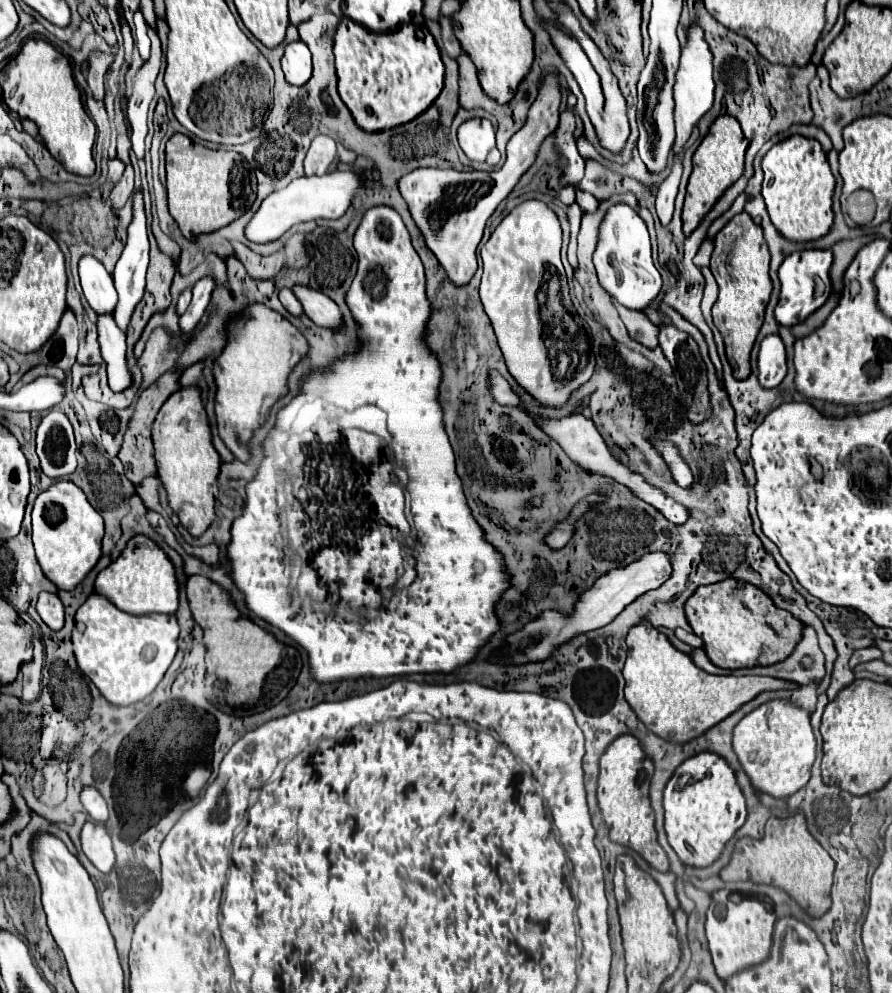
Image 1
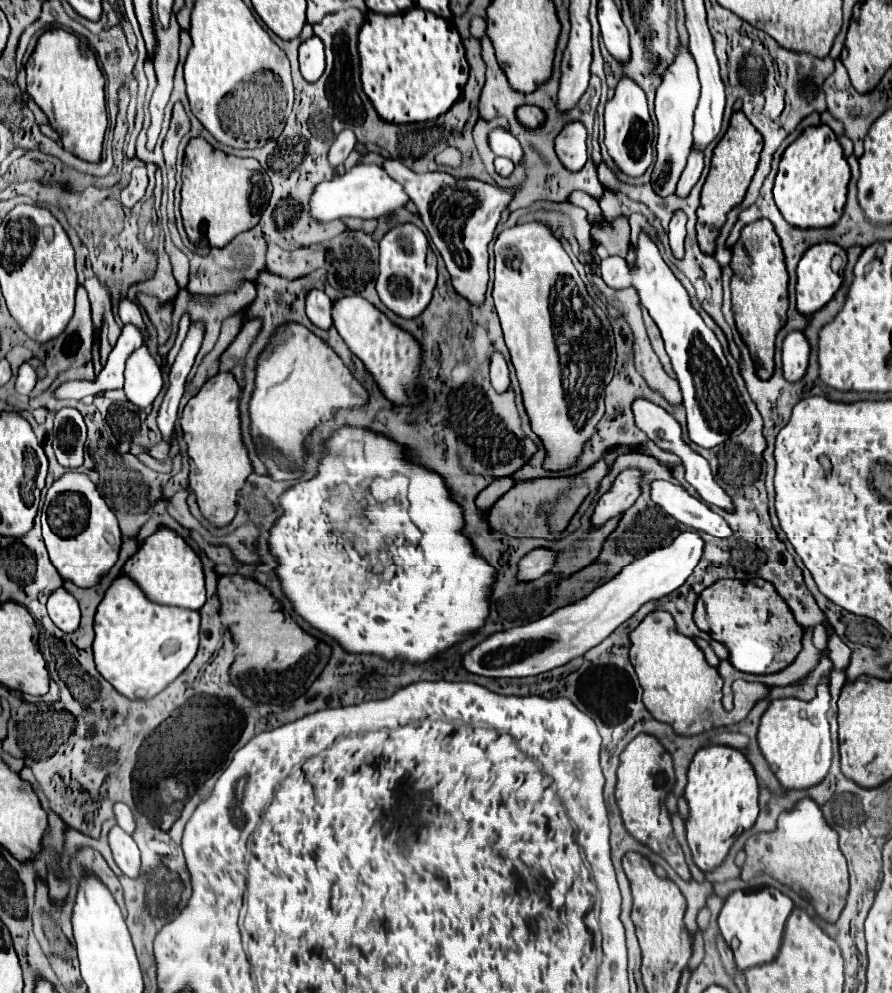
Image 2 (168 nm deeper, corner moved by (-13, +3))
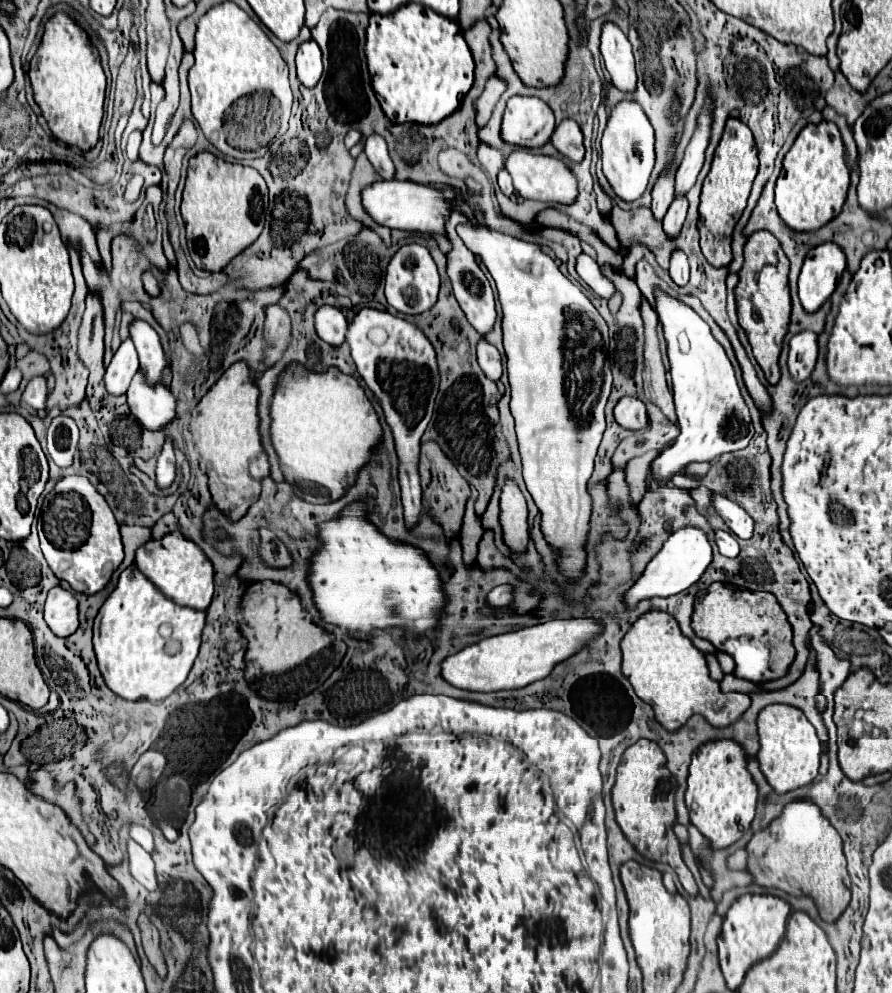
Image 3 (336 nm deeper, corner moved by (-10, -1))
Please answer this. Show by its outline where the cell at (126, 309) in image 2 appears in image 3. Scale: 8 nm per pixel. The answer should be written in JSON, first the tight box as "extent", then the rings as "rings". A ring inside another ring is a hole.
{"extent":[130,320,168,384],"rings":[[[134,320],[130,326],[132,340],[136,344],[138,356],[140,356],[140,370],[146,376],[148,384],[162,384],[162,374],[168,368],[168,360],[164,354],[164,348],[160,344],[160,336],[156,330],[142,322]]]}

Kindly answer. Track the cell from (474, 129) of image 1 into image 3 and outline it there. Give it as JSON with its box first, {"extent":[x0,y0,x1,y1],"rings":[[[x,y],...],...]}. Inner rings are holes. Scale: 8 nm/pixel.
{"extent":[506,150,578,206],"rings":[[[518,150],[518,152],[512,152],[510,158],[506,160],[506,170],[510,172],[510,176],[514,180],[514,190],[522,198],[550,202],[550,204],[562,204],[562,206],[570,206],[570,204],[576,202],[576,196],[578,196],[578,178],[558,158],[536,156],[536,154]]]}

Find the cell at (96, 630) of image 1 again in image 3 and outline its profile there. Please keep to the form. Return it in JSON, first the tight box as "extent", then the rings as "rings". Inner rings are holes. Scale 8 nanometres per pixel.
{"extent":[94,564,206,702],"rings":[[[132,564],[128,570],[120,574],[116,590],[104,602],[104,606],[100,608],[94,620],[94,650],[96,650],[100,672],[108,688],[126,700],[146,698],[156,702],[170,696],[186,680],[198,656],[204,622],[206,622],[206,612],[174,604],[172,600],[162,596],[162,592],[158,592],[158,588],[154,588],[154,584]],[[164,622],[172,624],[172,636],[168,640],[158,634],[158,626],[162,626]]]}

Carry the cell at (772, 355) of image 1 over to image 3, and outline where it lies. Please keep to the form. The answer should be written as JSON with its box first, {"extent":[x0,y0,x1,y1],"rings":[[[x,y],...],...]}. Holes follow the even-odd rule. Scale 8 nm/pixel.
{"extent":[788,330,818,382],"rings":[[[810,330],[796,334],[790,340],[790,354],[788,354],[788,368],[792,378],[798,382],[806,380],[816,366],[816,356],[818,356],[816,334]]]}

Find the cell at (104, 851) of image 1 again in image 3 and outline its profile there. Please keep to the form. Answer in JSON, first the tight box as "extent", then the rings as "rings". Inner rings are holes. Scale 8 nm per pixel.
{"extent":[128,840,158,890],"rings":[[[130,840],[128,842],[128,856],[130,856],[130,872],[132,872],[132,876],[142,886],[146,886],[148,890],[156,890],[158,888],[158,880],[156,880],[154,860],[152,860],[150,852],[146,852],[140,844]]]}

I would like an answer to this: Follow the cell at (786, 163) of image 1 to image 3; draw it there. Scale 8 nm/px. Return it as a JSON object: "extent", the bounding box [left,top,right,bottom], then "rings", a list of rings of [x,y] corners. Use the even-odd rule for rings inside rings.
{"extent":[776,122,850,230],"rings":[[[834,122],[808,124],[784,156],[784,172],[776,182],[776,208],[794,230],[818,230],[836,218],[846,202],[850,174],[844,160],[844,140]]]}

